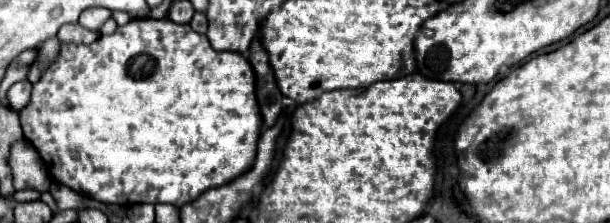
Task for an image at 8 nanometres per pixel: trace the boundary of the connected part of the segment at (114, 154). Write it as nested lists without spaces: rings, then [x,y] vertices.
[[[132,19],[130,23],[118,27],[112,35],[102,35],[98,41],[90,45],[62,43],[58,57],[50,63],[50,67],[42,73],[40,81],[32,85],[30,103],[20,111],[20,125],[24,139],[34,145],[40,159],[46,163],[50,177],[70,187],[80,195],[90,195],[100,203],[110,205],[134,205],[134,203],[170,203],[182,207],[192,203],[198,195],[212,187],[220,187],[222,183],[230,183],[242,173],[246,173],[256,157],[256,143],[262,133],[262,119],[258,119],[258,105],[254,99],[254,71],[250,71],[250,63],[234,51],[214,51],[206,39],[206,35],[196,33],[190,25],[178,25],[170,19]]]

